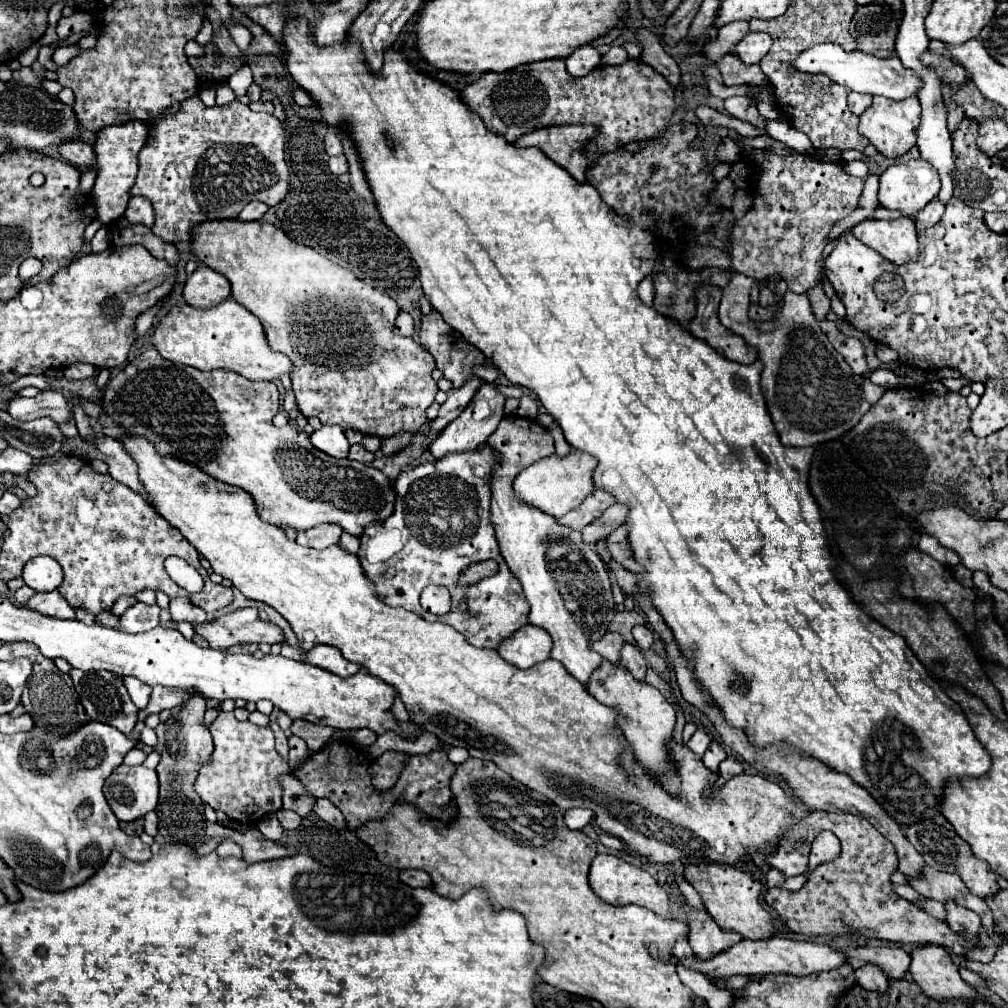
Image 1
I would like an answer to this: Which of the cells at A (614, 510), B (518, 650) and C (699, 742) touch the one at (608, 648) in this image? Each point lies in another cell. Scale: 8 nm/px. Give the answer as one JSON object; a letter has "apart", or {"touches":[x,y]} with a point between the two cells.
{"A":"apart","B":"apart","C":"apart"}

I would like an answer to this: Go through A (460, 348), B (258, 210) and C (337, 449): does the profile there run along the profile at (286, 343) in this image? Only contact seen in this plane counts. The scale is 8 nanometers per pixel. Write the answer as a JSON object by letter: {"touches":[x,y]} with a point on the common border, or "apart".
{"A":{"touches":[429,352]},"B":{"touches":[248,220]},"C":{"touches":[334,424]}}

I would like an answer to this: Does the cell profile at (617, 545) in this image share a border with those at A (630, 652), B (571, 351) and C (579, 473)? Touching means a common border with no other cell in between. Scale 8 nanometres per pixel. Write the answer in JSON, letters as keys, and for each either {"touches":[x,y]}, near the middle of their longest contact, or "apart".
{"A":"apart","B":{"touches":[631,550]},"C":"apart"}

